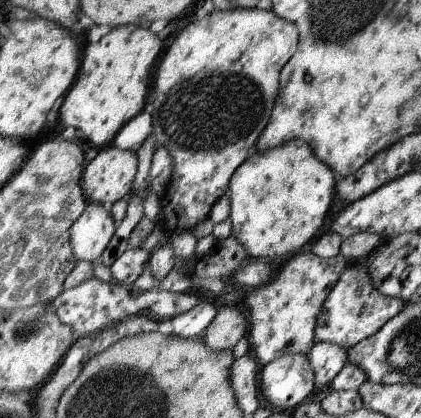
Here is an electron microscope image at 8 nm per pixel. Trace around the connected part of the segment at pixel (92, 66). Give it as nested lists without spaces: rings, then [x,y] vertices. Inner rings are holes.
[[[132,23],[114,27],[98,42],[88,44],[81,74],[60,108],[62,124],[80,130],[86,143],[97,150],[112,145],[118,130],[142,112],[150,88],[152,68],[160,52],[160,38],[149,28]]]

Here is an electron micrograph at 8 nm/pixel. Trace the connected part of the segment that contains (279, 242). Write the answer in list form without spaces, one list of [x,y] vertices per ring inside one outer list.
[[[304,140],[286,142],[266,152],[258,150],[233,175],[229,194],[231,235],[246,247],[249,259],[288,256],[316,239],[337,184],[332,170],[314,158]]]

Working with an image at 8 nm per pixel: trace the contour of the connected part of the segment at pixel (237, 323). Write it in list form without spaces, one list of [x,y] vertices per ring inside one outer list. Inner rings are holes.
[[[240,306],[222,307],[206,327],[200,340],[210,350],[230,350],[246,334],[246,317],[244,312],[240,312]]]

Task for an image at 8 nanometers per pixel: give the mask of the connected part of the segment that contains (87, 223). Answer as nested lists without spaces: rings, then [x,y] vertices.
[[[100,203],[88,204],[82,222],[74,226],[74,254],[79,261],[93,262],[104,253],[114,236],[110,212]]]

